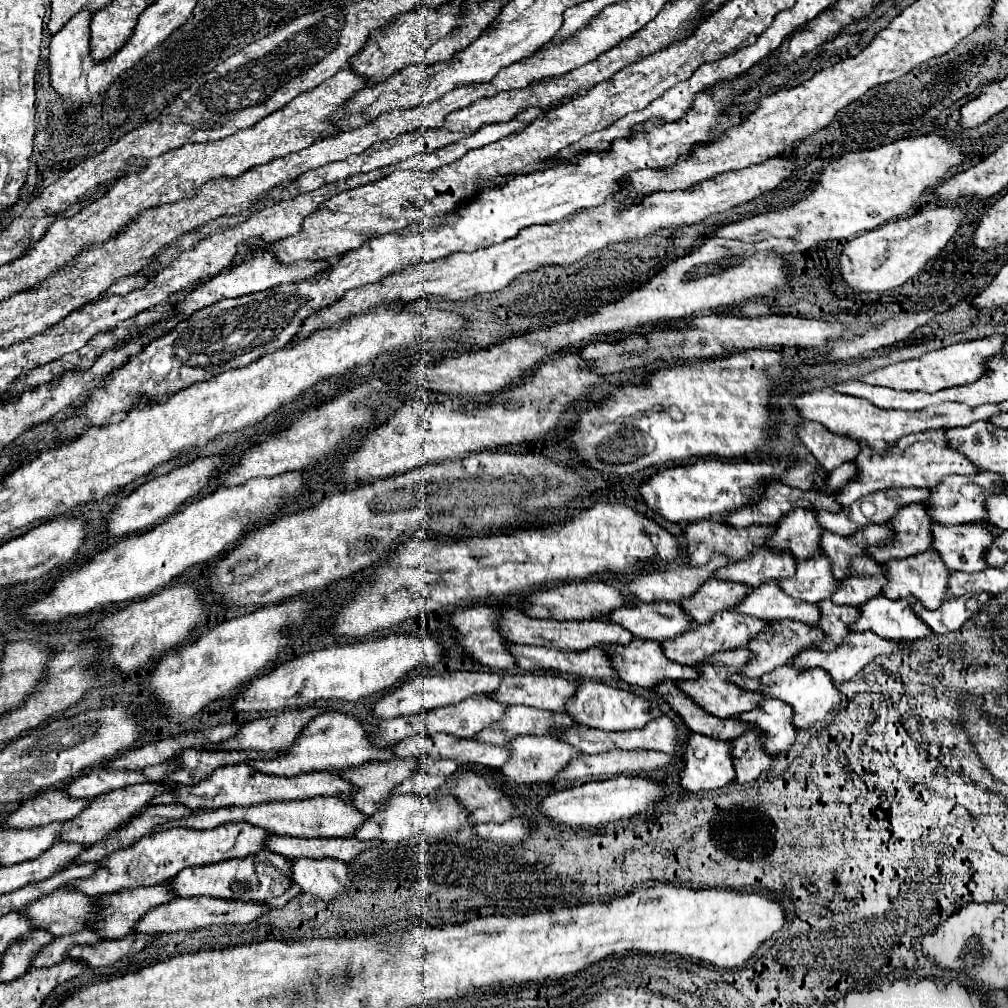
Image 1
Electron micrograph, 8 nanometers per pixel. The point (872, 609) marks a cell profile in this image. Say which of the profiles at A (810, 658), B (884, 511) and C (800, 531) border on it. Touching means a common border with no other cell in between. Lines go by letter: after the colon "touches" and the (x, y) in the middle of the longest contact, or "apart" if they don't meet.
A: touches (877, 635)
B: apart
C: apart

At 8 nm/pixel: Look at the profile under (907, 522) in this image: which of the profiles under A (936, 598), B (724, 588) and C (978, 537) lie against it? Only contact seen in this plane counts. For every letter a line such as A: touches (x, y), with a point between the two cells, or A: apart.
A: touches (906, 557)
B: apart
C: touches (932, 535)

